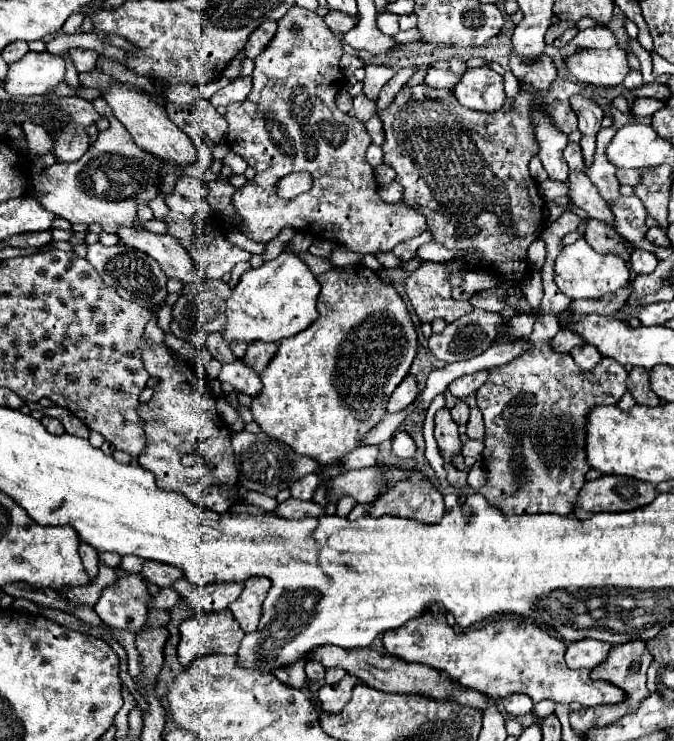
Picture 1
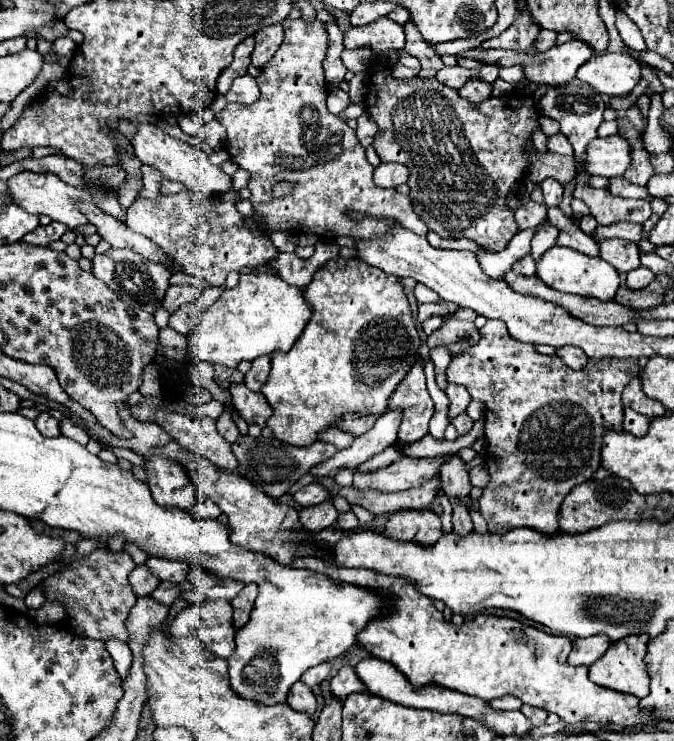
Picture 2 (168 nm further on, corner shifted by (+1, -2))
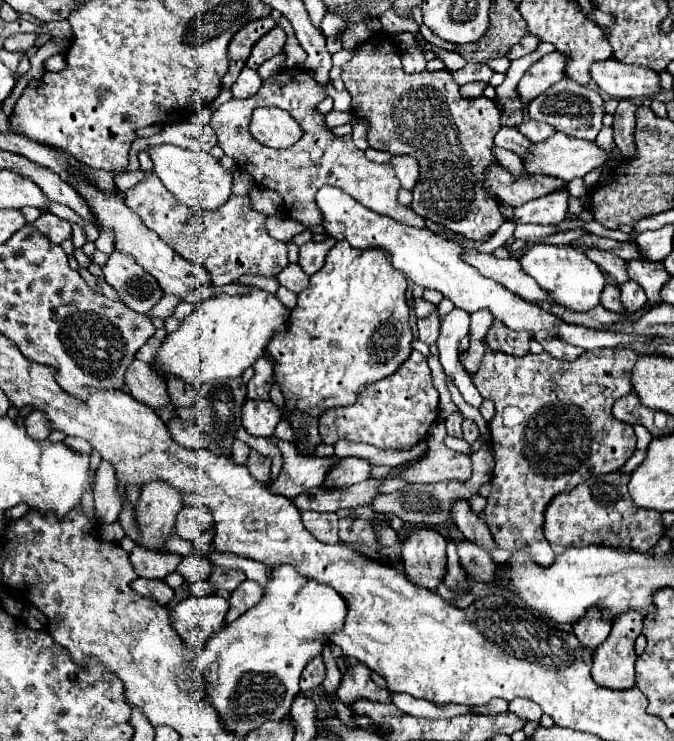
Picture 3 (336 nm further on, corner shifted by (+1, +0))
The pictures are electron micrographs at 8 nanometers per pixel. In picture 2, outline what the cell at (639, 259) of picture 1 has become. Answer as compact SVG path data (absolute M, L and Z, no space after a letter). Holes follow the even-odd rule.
M640 265L640 267L636 267L636 271L630 271L630 273L628 273L626 287L630 287L630 289L642 289L642 287L646 287L646 285L652 283L652 281L654 281L652 271L650 271L648 267Z

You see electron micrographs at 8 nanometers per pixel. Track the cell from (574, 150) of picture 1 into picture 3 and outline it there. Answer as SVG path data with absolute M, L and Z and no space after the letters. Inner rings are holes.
M522 121L522 123L518 125L518 131L520 131L526 139L530 139L532 143L546 141L552 133L556 133L550 125L544 125L544 123L540 123L540 121Z

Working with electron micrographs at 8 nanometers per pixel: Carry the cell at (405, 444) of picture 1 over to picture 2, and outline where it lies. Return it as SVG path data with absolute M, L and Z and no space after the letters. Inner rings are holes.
M396 443L392 447L386 447L380 455L374 455L372 459L368 459L366 463L362 463L358 467L358 471L374 471L374 469L382 469L382 467L388 467L396 461L400 461L404 455L400 453L400 449L396 447Z

